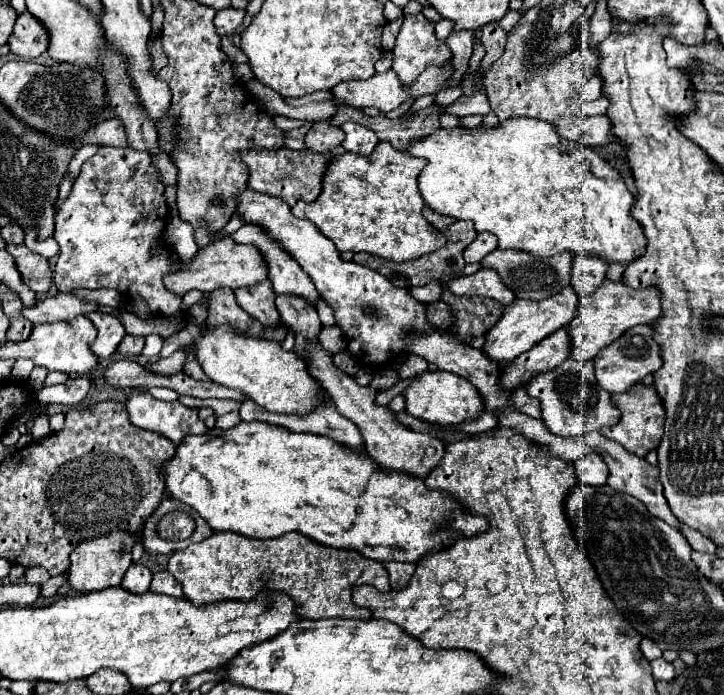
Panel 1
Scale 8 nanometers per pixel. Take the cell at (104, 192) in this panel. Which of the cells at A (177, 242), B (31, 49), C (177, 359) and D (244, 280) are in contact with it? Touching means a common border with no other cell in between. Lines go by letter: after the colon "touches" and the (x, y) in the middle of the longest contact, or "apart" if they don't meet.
A: touches (162, 239)
B: apart
C: apart
D: touches (166, 286)

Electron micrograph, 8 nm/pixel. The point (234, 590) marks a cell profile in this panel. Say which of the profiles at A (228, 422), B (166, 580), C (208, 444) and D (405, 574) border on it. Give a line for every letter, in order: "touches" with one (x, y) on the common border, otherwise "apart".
A: apart
B: touches (176, 581)
C: touches (306, 535)
D: touches (387, 574)

